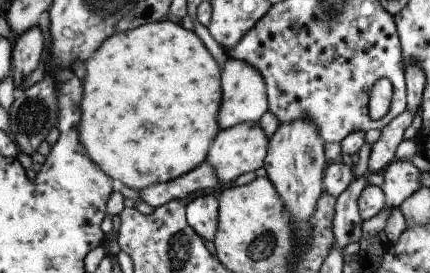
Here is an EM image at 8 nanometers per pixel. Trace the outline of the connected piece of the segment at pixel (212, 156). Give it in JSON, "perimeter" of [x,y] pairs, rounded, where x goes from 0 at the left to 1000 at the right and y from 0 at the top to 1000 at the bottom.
{"perimeter":[[[572,443],[537,462],[533,473],[512,473],[488,524],[477,590],[491,608],[491,619],[498,619],[500,648],[512,674],[535,667],[535,659],[544,659],[567,630],[591,630],[591,623],[600,623],[612,608],[623,509],[600,447]]]}

